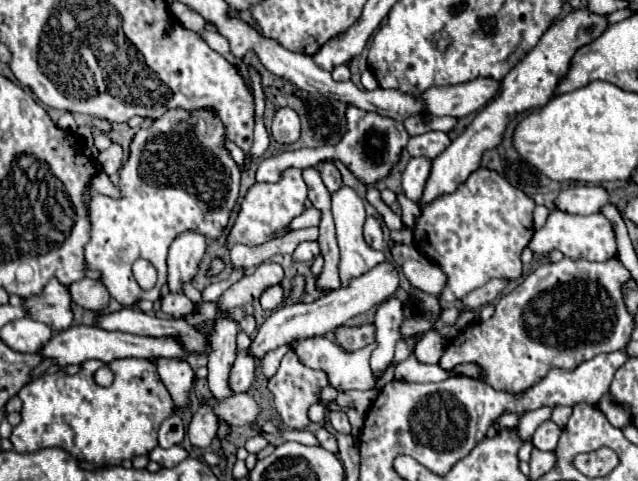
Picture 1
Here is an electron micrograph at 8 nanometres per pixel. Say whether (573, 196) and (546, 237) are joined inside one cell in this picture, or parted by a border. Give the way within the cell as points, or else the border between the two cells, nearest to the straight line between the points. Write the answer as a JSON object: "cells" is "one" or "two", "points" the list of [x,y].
{"cells":"two","points":[[556,209],[565,210],[568,213],[573,214],[584,214],[585,216],[593,215],[594,213],[599,212]]}

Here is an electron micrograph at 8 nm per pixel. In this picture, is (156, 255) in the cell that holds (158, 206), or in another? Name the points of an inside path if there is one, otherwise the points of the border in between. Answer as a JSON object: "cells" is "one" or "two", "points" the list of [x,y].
{"cells":"one","points":[[147,217],[153,243]]}

